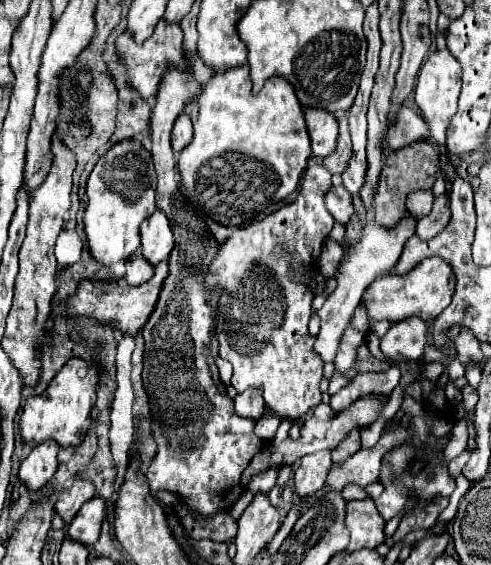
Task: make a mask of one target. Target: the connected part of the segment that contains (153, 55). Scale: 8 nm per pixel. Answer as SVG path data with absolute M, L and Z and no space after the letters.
M160 19L152 37L146 41L146 43L134 43L132 39L132 33L130 31L124 31L118 39L116 39L116 45L118 45L118 51L120 51L120 57L122 61L126 63L128 67L128 75L130 75L130 83L140 91L140 95L144 99L150 99L150 97L156 97L158 93L158 87L160 87L160 81L162 81L162 75L166 73L166 67L168 63L180 63L182 61L182 29L180 25L170 25L168 21Z

